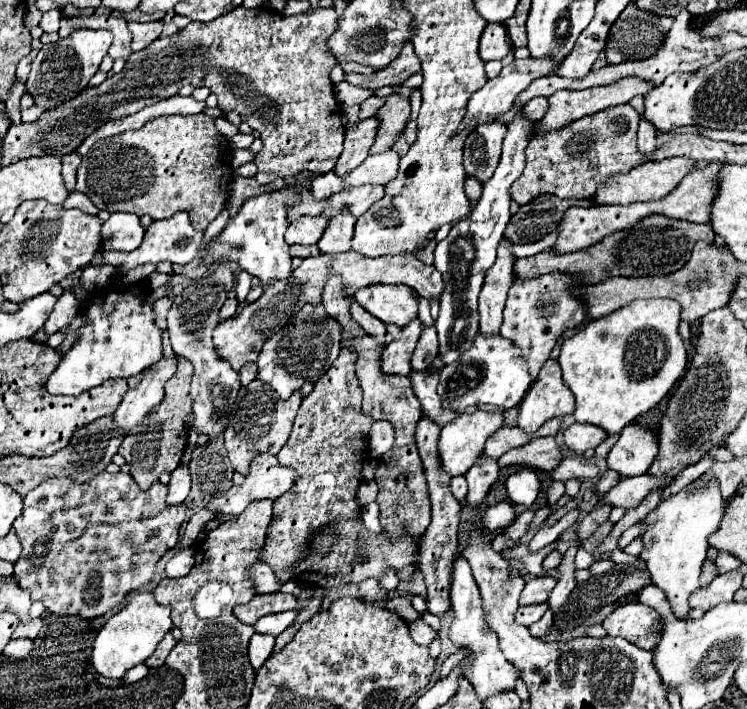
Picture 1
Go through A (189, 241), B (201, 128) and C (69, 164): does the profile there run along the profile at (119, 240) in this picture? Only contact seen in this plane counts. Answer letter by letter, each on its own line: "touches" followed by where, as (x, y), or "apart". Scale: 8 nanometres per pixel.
A: touches (126, 251)
B: touches (127, 212)
C: apart

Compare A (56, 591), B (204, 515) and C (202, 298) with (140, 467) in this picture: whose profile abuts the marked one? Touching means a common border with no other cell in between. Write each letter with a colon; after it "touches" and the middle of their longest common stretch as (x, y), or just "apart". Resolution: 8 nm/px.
A: touches (138, 485)
B: apart
C: touches (191, 379)

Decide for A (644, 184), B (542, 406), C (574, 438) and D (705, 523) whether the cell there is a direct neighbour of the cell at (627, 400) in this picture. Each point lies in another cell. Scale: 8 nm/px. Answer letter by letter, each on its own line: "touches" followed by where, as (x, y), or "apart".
A: apart
B: touches (567, 386)
C: touches (595, 425)
D: apart

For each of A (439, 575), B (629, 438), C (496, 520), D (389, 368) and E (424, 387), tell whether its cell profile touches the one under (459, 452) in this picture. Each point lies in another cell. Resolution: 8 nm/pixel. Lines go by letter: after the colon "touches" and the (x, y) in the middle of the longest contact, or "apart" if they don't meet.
A: touches (439, 455)
B: apart
C: apart
D: apart
E: touches (450, 422)

